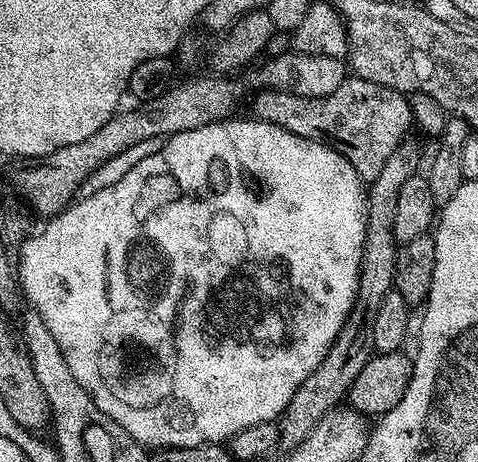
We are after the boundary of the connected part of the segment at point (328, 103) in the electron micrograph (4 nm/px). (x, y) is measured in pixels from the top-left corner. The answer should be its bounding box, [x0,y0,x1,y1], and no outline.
[251,75,414,183]

